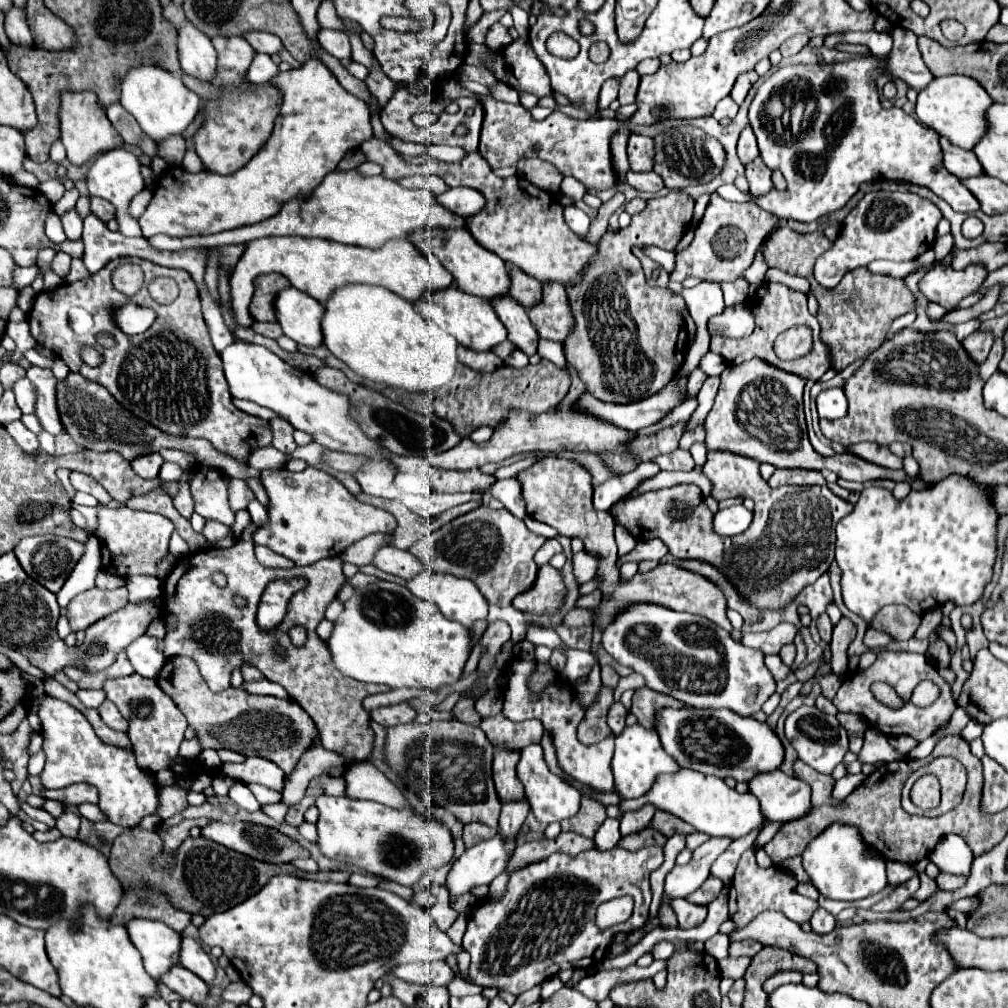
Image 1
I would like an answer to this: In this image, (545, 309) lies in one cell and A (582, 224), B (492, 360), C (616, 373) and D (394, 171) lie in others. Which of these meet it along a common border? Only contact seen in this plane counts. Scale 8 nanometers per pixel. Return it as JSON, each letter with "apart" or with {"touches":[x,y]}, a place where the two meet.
{"A":"apart","B":"apart","C":{"touches":[571,312]},"D":{"touches":[554,282]}}

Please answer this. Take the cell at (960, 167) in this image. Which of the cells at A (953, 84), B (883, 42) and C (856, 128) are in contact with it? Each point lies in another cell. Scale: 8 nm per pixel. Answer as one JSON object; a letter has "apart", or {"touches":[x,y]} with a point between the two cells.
{"A":{"touches":[954,144]},"B":"apart","C":{"touches":[944,162]}}

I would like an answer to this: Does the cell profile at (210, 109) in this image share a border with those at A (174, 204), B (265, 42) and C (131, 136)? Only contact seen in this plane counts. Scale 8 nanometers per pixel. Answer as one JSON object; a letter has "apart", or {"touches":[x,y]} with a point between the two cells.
{"A":{"touches":[263,145]},"B":{"touches":[250,43]},"C":"apart"}

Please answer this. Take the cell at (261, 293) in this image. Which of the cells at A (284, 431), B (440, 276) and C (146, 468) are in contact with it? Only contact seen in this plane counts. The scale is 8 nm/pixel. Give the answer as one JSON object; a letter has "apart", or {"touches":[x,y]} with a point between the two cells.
{"A":"apart","B":{"touches":[269,273]},"C":"apart"}

